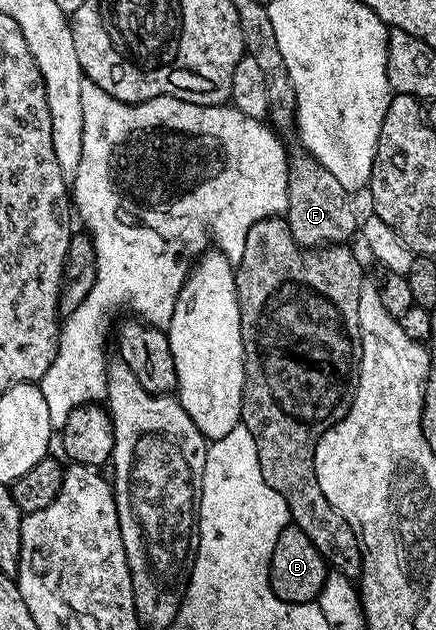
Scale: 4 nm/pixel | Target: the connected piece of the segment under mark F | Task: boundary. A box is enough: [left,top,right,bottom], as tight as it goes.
[285,156,357,248]

